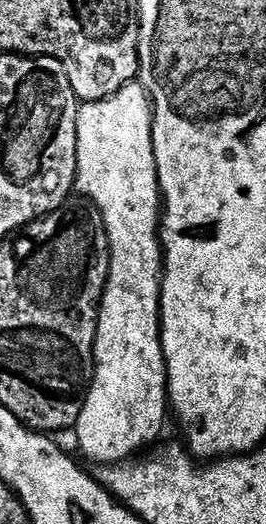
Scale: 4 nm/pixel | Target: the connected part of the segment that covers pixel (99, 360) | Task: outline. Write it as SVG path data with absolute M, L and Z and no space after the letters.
M138 81L127 83L110 97L81 106L76 187L85 195L81 196L100 212L108 234L110 265L94 345L96 372L74 434L81 449L96 465L115 465L139 456L143 447L150 446L163 433L164 414L167 416L170 411L168 370L160 344L160 281L164 273L164 252L160 241L162 196L152 144L152 100Z

